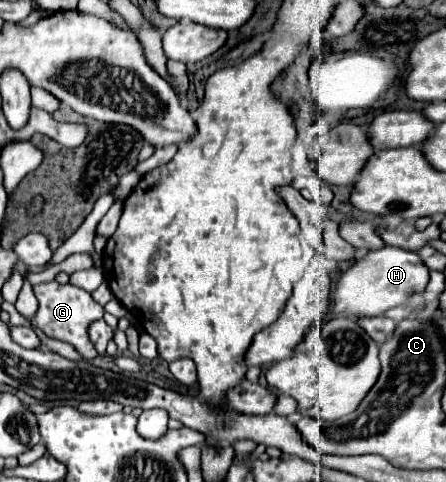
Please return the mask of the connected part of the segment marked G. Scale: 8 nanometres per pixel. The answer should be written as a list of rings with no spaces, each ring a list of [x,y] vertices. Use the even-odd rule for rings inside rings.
[[[49,281],[49,283],[35,285],[33,291],[35,291],[35,297],[39,299],[39,311],[31,319],[31,323],[35,327],[39,327],[41,331],[45,331],[47,337],[71,343],[87,361],[93,361],[99,353],[95,351],[95,347],[91,347],[91,341],[87,339],[87,327],[91,321],[101,319],[105,315],[103,307],[99,303],[95,303],[87,291],[83,291],[71,283],[59,285],[57,281]]]

